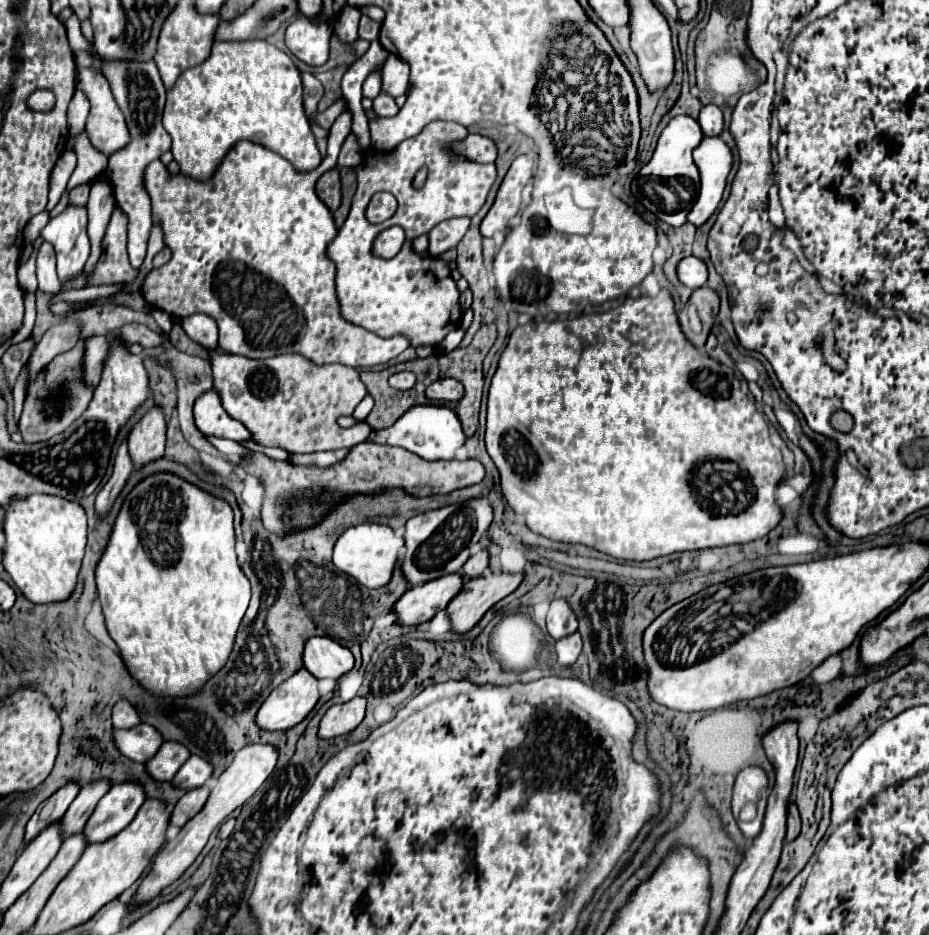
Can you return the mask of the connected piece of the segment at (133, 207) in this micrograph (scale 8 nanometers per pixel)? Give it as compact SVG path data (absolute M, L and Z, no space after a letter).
M101 61L101 73L107 77L113 97L123 111L127 119L127 127L131 133L131 143L117 151L113 157L109 157L109 177L115 185L115 201L123 209L123 213L129 219L127 225L127 251L129 251L129 261L133 269L139 269L145 251L147 251L147 239L151 231L151 207L149 207L149 195L145 195L145 187L141 183L143 169L149 165L149 161L161 157L165 151L171 149L171 137L161 125L161 115L163 115L163 105L165 105L165 87L159 77L159 71L155 67L155 61Z

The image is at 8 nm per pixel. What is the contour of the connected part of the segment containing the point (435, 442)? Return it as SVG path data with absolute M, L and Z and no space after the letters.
M417 405L417 407L409 409L409 413L405 413L393 427L373 431L367 441L399 445L423 459L437 461L437 459L453 459L455 451L465 443L465 435L461 431L461 423L459 423L457 415L451 409L439 407L439 405Z

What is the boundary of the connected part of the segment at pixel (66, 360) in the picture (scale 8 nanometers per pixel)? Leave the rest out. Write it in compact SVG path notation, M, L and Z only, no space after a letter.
M83 341L71 351L67 351L65 355L59 355L57 359L53 359L53 363L49 363L49 371L45 373L45 377L41 375L41 379L33 383L33 391L29 391L29 399L25 399L25 405L23 405L19 432L11 434L13 441L17 443L47 441L53 435L59 435L61 431L65 431L77 417L83 415L83 411L91 401L93 391L91 387L85 387L85 383L81 383L81 355L83 355Z

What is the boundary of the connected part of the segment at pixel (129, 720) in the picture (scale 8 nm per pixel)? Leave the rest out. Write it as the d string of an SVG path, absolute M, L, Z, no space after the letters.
M119 699L113 705L111 721L113 721L113 727L135 727L137 723L141 723L135 707L127 699Z

